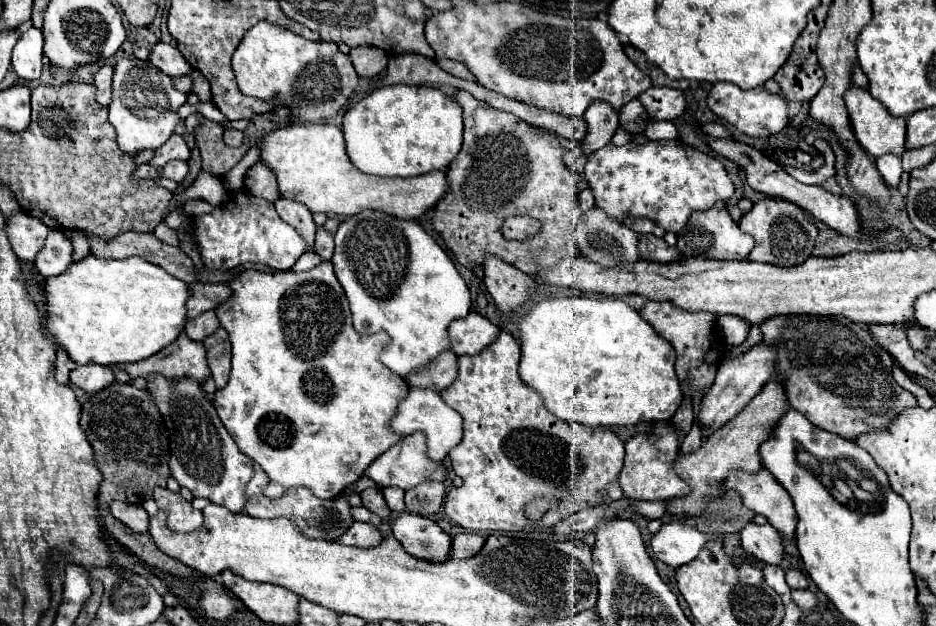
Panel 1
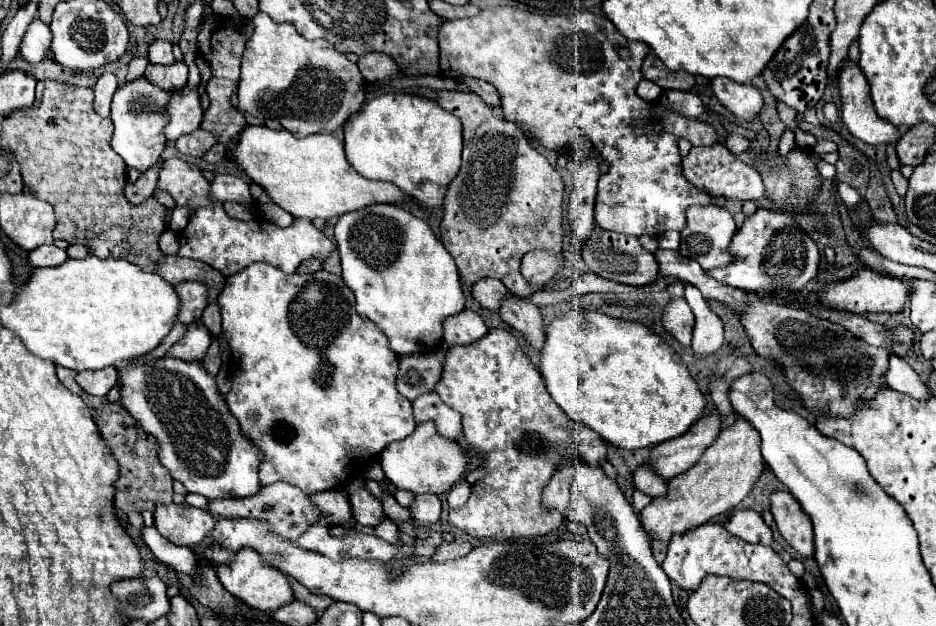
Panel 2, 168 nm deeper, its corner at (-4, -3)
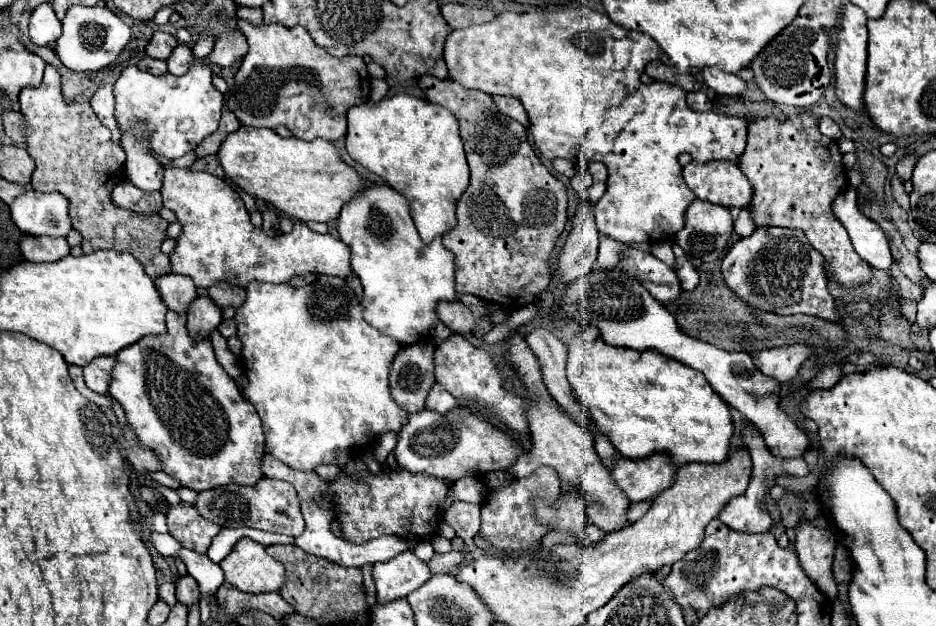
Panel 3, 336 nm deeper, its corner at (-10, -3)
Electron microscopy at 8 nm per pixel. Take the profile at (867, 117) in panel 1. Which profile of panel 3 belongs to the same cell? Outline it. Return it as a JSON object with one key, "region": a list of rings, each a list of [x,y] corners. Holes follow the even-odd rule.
{"region":[[[848,1],[842,9],[842,21],[840,21],[840,31],[838,31],[838,49],[836,49],[836,61],[834,61],[834,73],[836,73],[834,87],[836,87],[836,97],[856,113],[866,113],[866,107],[864,107],[866,43],[868,43],[866,15],[864,11],[860,11],[860,7]]]}

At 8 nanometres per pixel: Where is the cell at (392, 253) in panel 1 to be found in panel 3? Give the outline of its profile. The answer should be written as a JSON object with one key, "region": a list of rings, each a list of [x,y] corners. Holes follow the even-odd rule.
{"region":[[[372,183],[360,197],[352,199],[338,217],[340,223],[340,239],[350,247],[350,267],[360,277],[364,287],[362,307],[364,307],[364,319],[376,327],[380,333],[396,339],[402,345],[412,345],[420,339],[424,339],[430,329],[436,325],[438,315],[436,307],[438,303],[454,303],[456,299],[456,263],[450,251],[442,245],[442,239],[434,239],[430,243],[424,243],[414,227],[412,215],[410,215],[410,203],[404,195],[398,191]]]}

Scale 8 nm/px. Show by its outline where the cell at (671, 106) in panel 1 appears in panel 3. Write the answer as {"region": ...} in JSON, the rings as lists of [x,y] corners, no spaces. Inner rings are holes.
{"region":[[[702,91],[688,93],[688,95],[686,95],[686,103],[688,103],[688,107],[692,107],[694,111],[708,111],[708,109],[712,109],[710,99],[708,99],[706,93],[702,93]]]}

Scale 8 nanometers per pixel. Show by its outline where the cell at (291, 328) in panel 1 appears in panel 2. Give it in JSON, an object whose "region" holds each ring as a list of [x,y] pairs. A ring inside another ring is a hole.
{"region":[[[254,263],[226,279],[222,293],[218,295],[218,305],[222,311],[222,335],[230,343],[232,365],[234,365],[232,389],[226,395],[226,401],[228,401],[232,415],[240,421],[244,435],[250,437],[264,455],[264,459],[260,463],[262,485],[286,481],[290,485],[300,487],[308,495],[312,495],[316,491],[326,491],[326,489],[340,489],[350,481],[352,473],[358,471],[364,461],[376,459],[386,445],[390,445],[392,441],[406,439],[416,429],[416,421],[412,417],[412,403],[406,401],[396,391],[398,355],[394,355],[394,351],[390,351],[386,335],[378,327],[374,327],[374,323],[370,323],[368,319],[362,319],[358,315],[356,303],[354,303],[354,293],[350,291],[350,287],[344,283],[342,277],[336,277],[324,269],[320,269],[318,273],[312,273],[312,275],[298,275],[298,273],[286,275],[268,263]],[[250,413],[256,413],[258,419],[250,419]]]}

